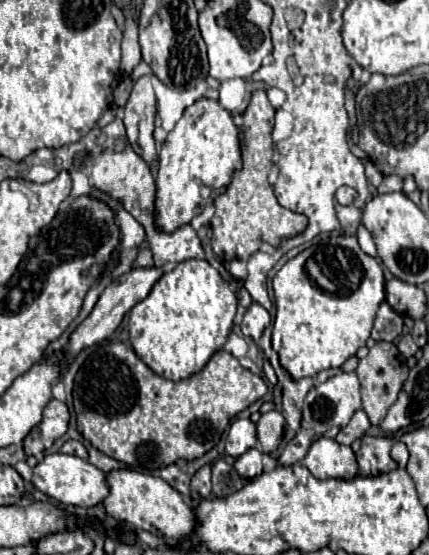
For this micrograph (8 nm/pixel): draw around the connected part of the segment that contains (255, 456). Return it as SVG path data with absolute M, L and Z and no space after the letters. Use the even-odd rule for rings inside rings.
M250 448L248 452L244 452L242 456L236 458L234 468L246 480L258 478L262 474L262 454L256 448Z

